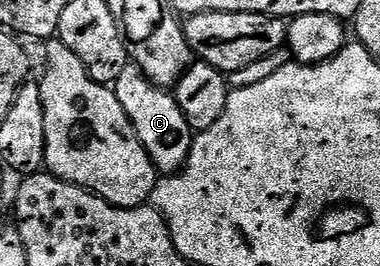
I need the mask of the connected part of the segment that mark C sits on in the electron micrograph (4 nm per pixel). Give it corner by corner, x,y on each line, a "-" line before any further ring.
132,62
120,70
120,78
114,80
112,87
120,106
124,106
124,114
128,114
136,138
140,138
140,146
148,150
148,158
152,158
159,173
182,171
194,145
196,133
188,126
188,118
184,118
184,110
180,110
173,91
158,88

